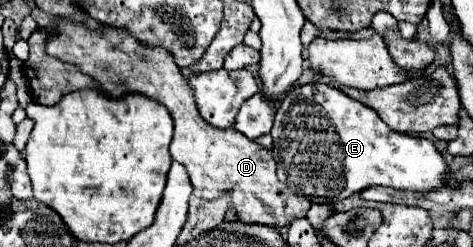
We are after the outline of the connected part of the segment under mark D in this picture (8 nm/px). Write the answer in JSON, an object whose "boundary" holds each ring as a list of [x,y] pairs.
{"boundary":[[[59,19],[57,29],[49,31],[45,51],[63,63],[79,67],[85,75],[91,75],[113,97],[123,95],[125,91],[137,91],[163,103],[175,121],[171,157],[187,169],[197,197],[217,199],[223,191],[233,191],[231,207],[243,223],[283,227],[293,219],[307,215],[311,201],[295,195],[277,179],[275,159],[269,149],[257,145],[235,129],[215,129],[201,119],[191,87],[163,47],[147,47],[121,27],[101,25],[101,31],[97,31],[87,29],[85,23]]]}

